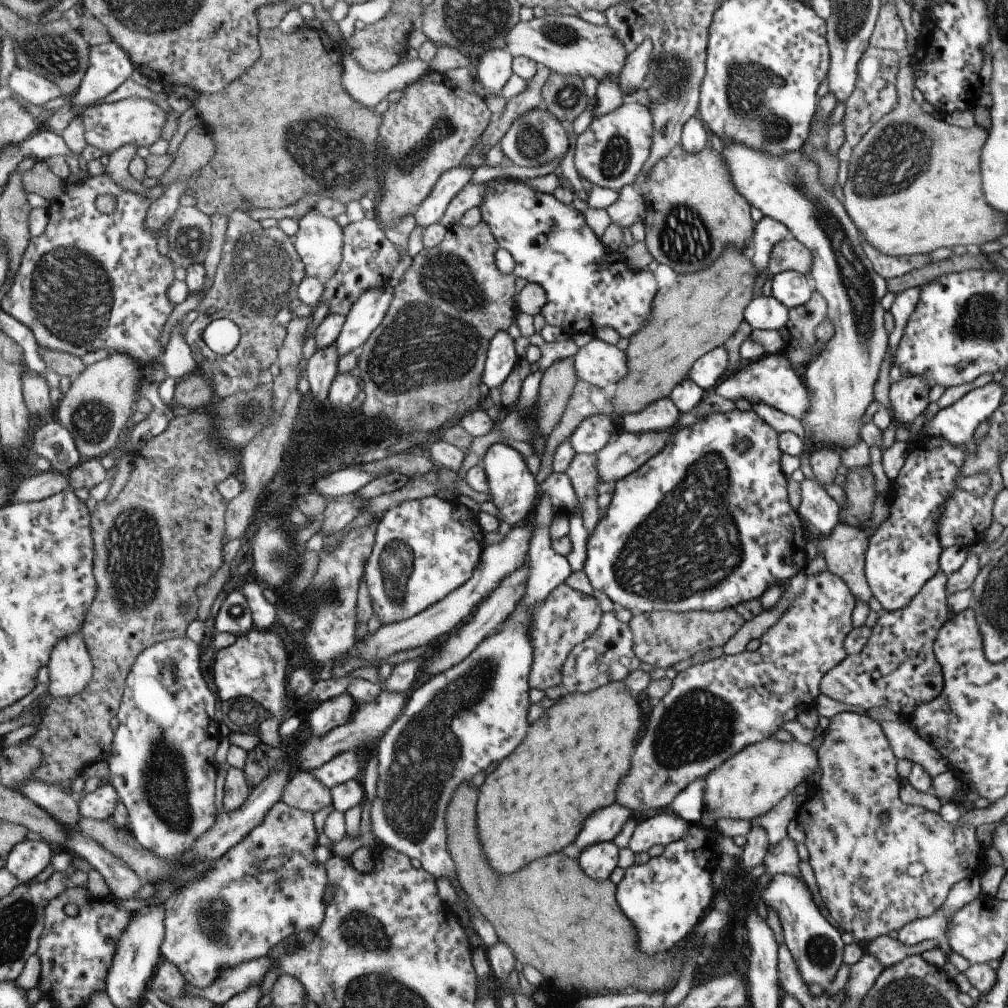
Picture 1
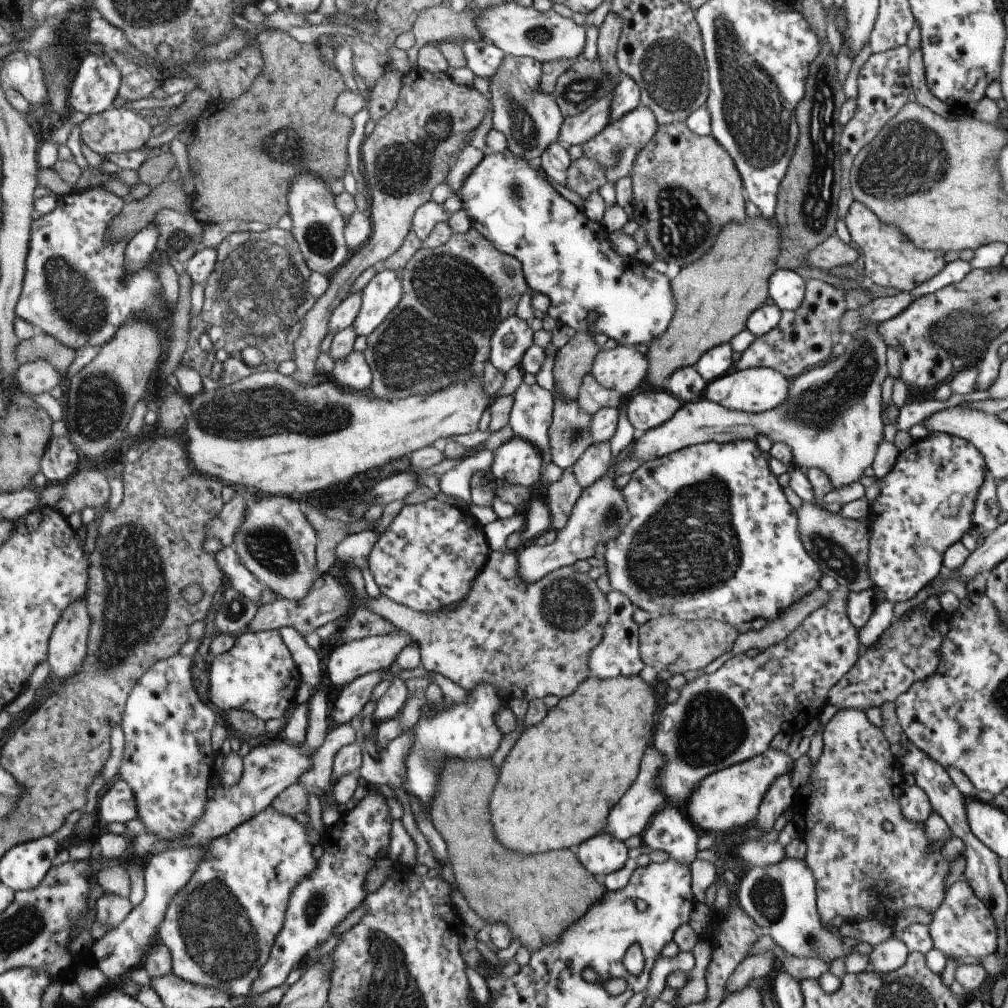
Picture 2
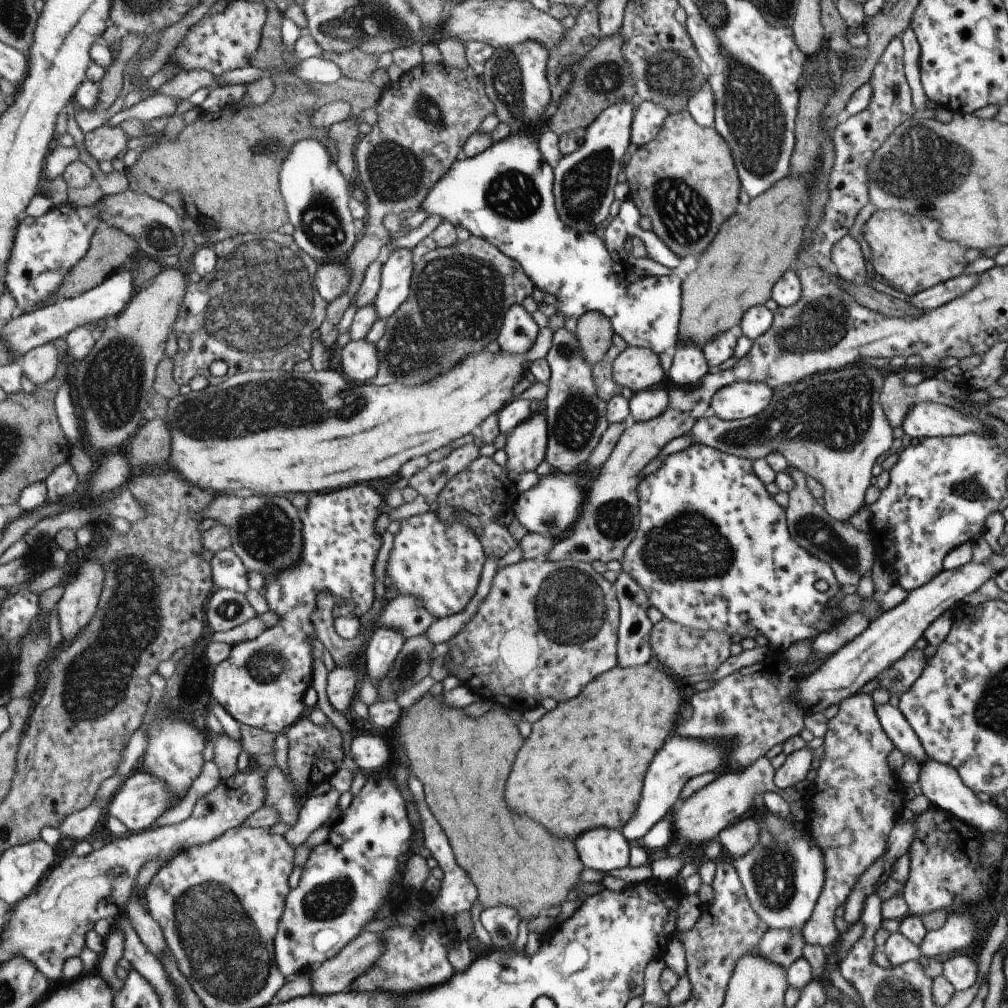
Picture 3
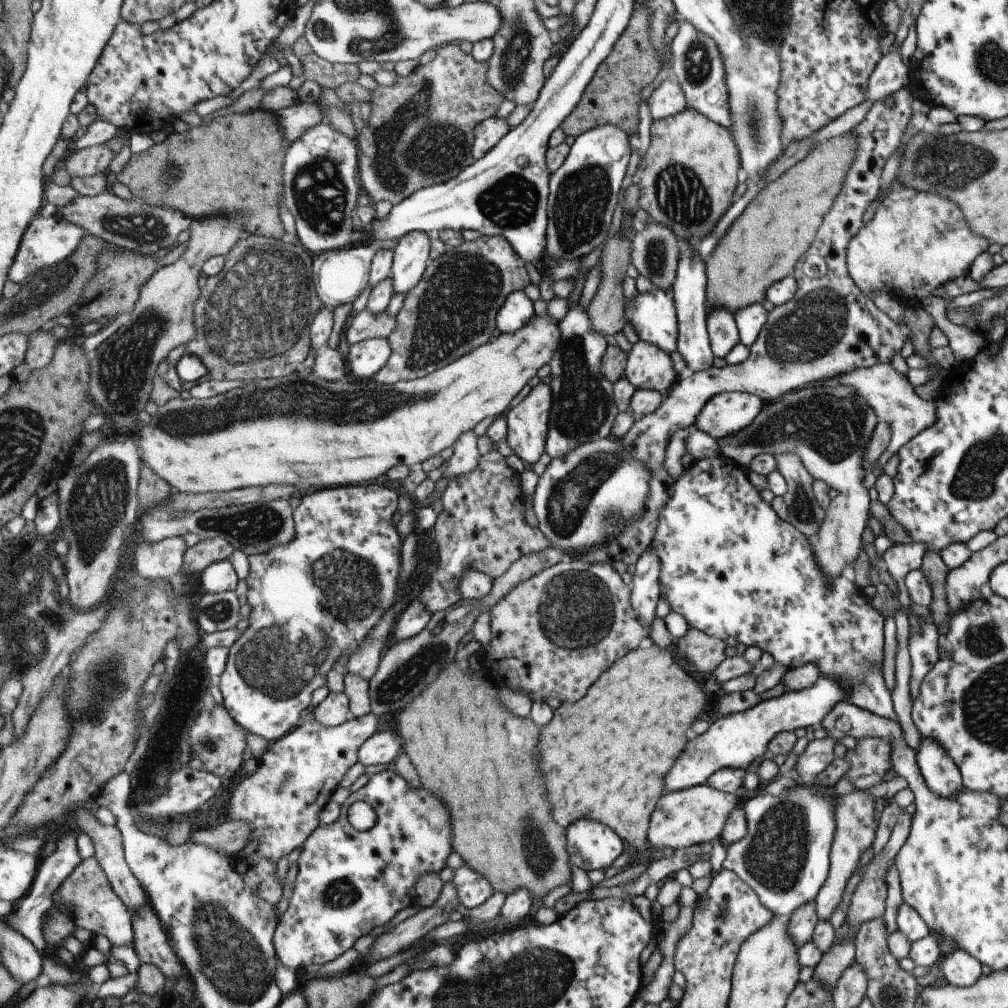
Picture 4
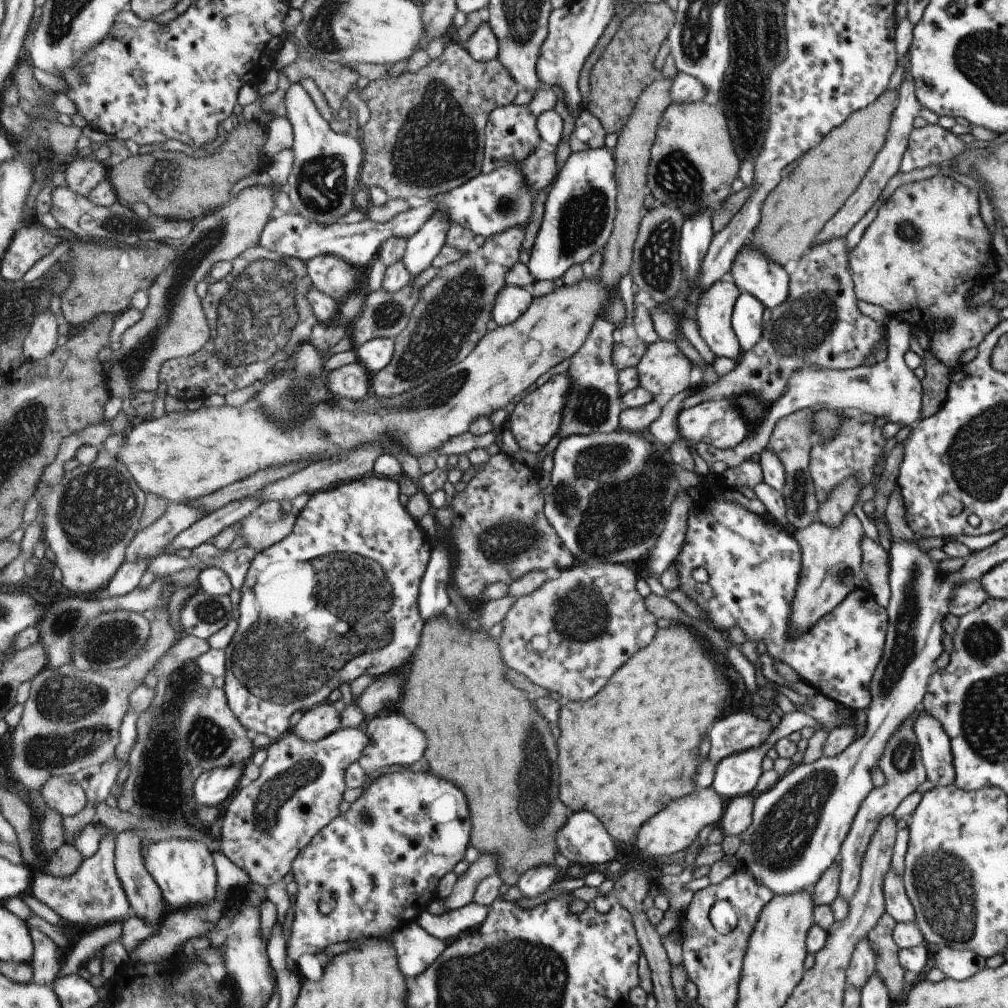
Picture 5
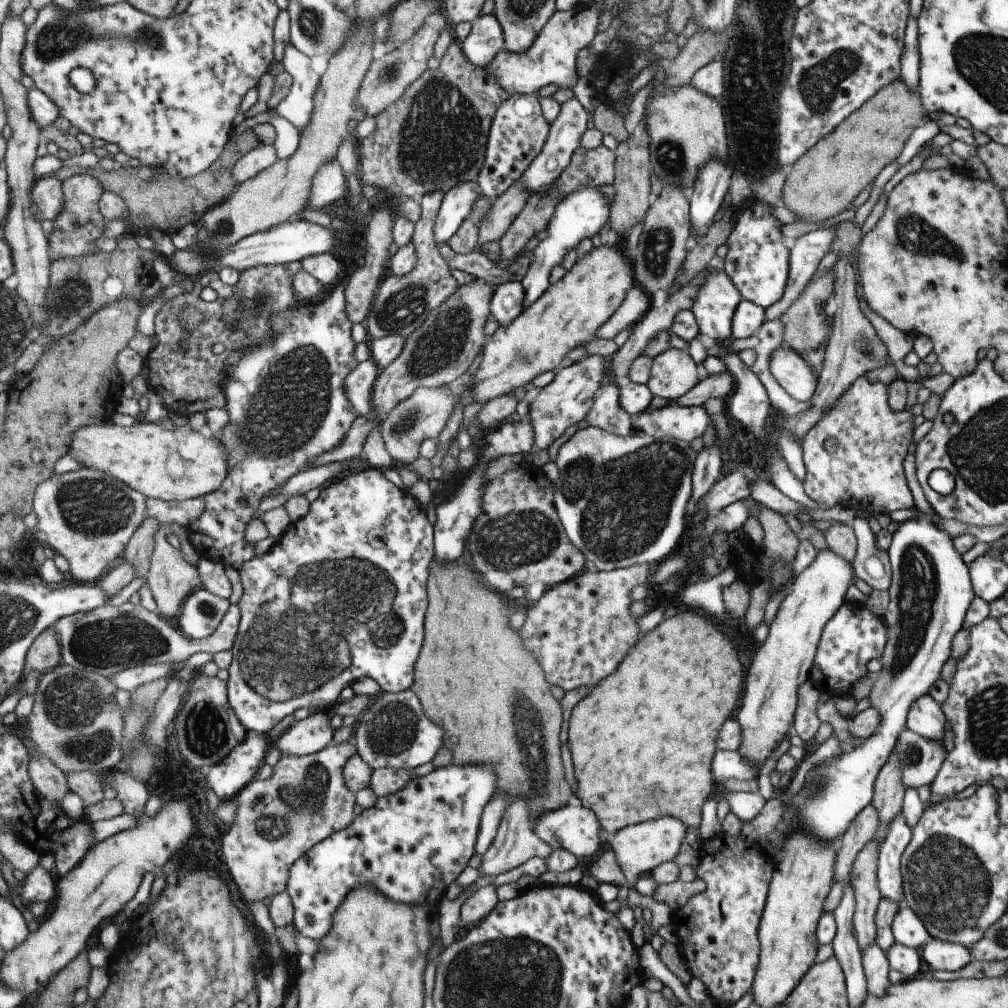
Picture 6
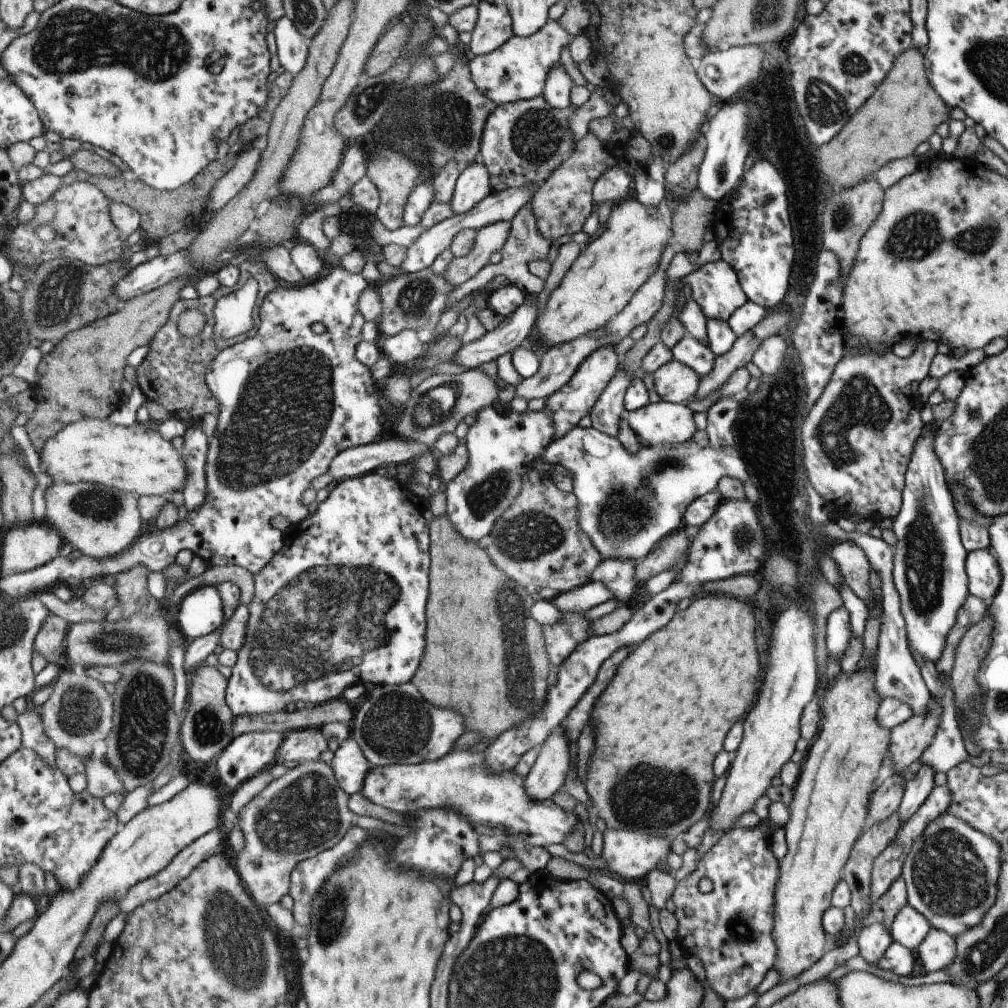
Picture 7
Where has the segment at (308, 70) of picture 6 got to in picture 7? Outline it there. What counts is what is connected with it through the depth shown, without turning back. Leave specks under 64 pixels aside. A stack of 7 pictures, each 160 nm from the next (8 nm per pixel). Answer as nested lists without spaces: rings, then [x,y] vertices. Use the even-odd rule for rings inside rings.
[[[287,16],[276,21],[273,35],[282,66],[296,77],[308,63],[310,41],[306,40],[297,24]]]

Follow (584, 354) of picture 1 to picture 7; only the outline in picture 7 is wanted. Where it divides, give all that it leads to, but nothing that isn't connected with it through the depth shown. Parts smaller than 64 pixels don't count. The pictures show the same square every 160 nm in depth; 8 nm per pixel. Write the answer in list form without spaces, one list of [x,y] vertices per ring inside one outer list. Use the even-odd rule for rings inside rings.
[[[671,359],[652,372],[654,391],[659,400],[685,404],[696,393],[700,377],[688,366]]]

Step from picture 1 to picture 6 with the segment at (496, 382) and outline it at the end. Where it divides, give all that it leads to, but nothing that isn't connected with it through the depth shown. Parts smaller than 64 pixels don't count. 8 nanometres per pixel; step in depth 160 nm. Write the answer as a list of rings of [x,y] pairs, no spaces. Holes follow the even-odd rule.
[[[509,281],[495,288],[491,299],[492,313],[503,327],[509,326],[524,311],[526,290],[522,281]]]

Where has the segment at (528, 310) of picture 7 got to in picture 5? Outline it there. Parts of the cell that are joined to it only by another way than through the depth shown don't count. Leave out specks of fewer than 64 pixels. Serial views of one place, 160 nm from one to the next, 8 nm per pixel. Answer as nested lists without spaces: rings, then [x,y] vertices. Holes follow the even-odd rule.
[[[603,147],[578,153],[572,152],[569,156],[545,202],[543,220],[527,264],[536,281],[553,281],[561,278],[573,264],[583,265],[587,258],[591,258],[595,251],[601,250],[606,244],[616,213],[617,187],[614,181],[614,164],[612,153],[604,150]]]

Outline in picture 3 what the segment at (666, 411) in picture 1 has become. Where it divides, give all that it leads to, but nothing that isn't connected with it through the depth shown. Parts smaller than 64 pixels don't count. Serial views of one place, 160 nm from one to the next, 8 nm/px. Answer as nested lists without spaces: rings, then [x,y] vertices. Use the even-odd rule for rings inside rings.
[[[644,390],[632,393],[628,399],[629,421],[645,422],[659,416],[667,408],[668,394],[665,390]]]

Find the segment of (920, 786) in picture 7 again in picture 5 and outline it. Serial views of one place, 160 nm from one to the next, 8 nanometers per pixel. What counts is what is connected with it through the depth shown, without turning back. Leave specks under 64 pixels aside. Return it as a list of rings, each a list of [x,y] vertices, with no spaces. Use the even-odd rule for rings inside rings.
[[[889,867],[882,882],[884,912],[889,914],[896,923],[914,922],[914,910],[907,898],[900,877],[893,867]]]

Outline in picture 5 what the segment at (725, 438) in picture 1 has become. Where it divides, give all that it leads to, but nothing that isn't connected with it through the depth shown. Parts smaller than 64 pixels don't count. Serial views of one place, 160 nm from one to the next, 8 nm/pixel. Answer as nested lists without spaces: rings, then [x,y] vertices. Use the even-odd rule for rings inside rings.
[[[716,474],[711,485],[705,482],[699,487],[701,499],[698,504],[693,506],[690,502],[683,546],[673,560],[679,577],[678,589],[693,599],[714,625],[717,624],[723,630],[739,626],[745,632],[745,638],[755,642],[763,640],[772,660],[783,661],[790,666],[800,676],[800,680],[813,687],[817,694],[826,696],[837,704],[845,704],[852,712],[865,710],[870,701],[868,686],[871,675],[881,660],[884,647],[884,634],[888,625],[886,610],[873,600],[866,589],[853,589],[806,633],[793,638],[787,619],[797,586],[801,549],[791,535],[780,530],[779,524],[775,525],[763,516],[729,503],[724,498],[728,489],[721,474]],[[698,566],[703,567],[708,574],[708,580],[703,584],[695,582],[691,577],[691,570]]]

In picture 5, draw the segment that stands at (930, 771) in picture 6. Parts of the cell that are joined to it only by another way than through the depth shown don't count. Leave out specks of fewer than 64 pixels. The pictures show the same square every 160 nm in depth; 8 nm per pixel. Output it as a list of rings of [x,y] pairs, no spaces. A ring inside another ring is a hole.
[[[921,704],[916,707],[914,712],[910,715],[910,718],[897,727],[889,737],[888,743],[885,745],[883,754],[878,762],[878,767],[883,773],[885,784],[873,788],[873,790],[861,801],[860,807],[852,820],[849,832],[841,843],[837,858],[840,864],[840,877],[838,878],[836,896],[843,898],[847,904],[851,900],[851,897],[856,893],[860,875],[860,864],[864,852],[866,851],[866,846],[868,845],[869,839],[871,838],[877,823],[884,816],[891,815],[899,802],[901,802],[907,794],[911,794],[911,792],[917,790],[917,786],[927,779],[920,757],[919,745],[912,729],[914,716],[920,710]]]

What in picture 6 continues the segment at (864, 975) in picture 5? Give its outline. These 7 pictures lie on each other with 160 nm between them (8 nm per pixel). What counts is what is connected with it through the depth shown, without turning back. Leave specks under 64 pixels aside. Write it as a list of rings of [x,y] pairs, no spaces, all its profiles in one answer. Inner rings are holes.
[[[875,839],[866,842],[854,856],[848,872],[854,894],[852,928],[860,952],[874,941],[876,935],[874,914],[881,898],[876,875],[880,846],[880,842]]]

